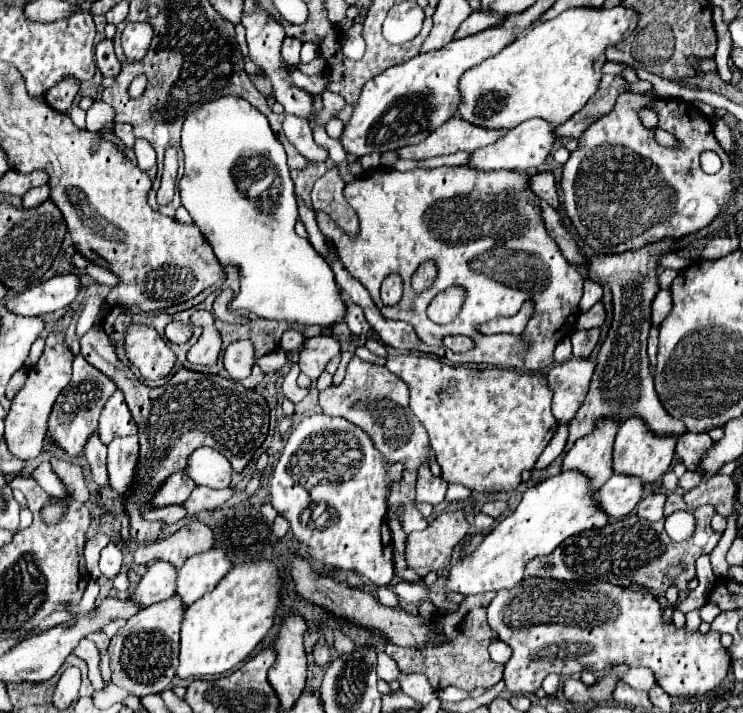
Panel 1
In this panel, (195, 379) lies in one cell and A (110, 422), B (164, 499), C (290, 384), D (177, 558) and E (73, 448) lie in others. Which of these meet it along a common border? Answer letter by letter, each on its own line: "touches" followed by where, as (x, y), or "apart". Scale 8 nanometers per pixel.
A: touches (128, 409)
B: touches (161, 485)
C: apart
D: touches (148, 543)
E: touches (99, 370)

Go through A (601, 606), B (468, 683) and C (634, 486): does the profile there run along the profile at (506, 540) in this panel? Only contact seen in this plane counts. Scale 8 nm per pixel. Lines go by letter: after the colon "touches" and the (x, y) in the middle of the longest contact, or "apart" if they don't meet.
A: touches (511, 587)
B: touches (481, 592)
C: touches (601, 508)

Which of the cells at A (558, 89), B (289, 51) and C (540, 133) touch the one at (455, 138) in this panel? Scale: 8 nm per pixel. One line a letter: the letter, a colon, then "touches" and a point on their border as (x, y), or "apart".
A: touches (480, 125)
B: apart
C: touches (490, 144)

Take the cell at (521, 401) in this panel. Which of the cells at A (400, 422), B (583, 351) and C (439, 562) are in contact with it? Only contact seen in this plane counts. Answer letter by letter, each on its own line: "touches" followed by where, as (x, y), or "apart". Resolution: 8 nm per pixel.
A: touches (408, 402)
B: apart
C: apart

